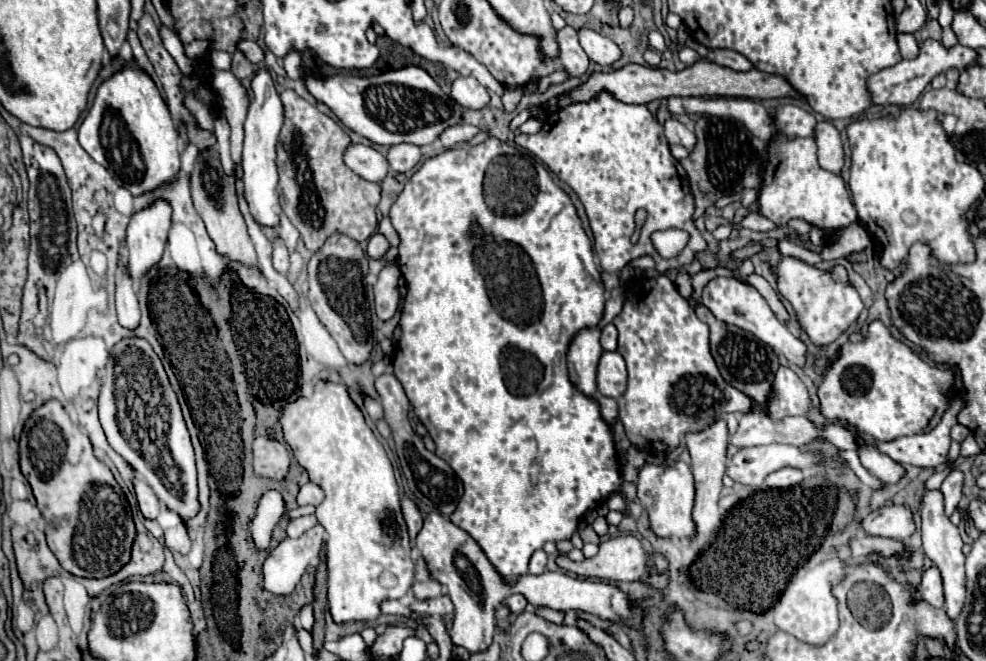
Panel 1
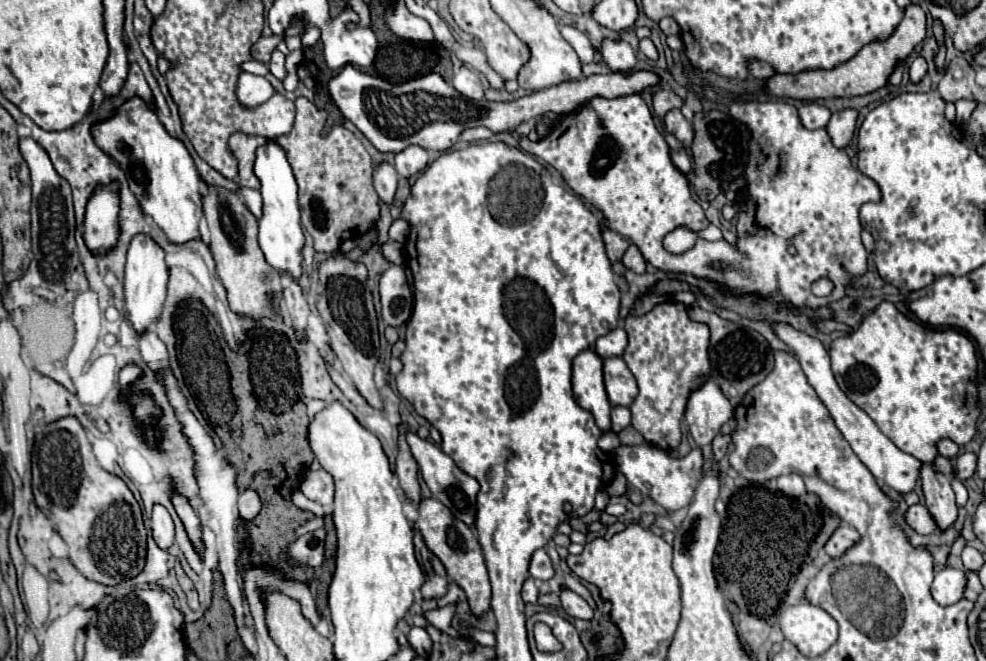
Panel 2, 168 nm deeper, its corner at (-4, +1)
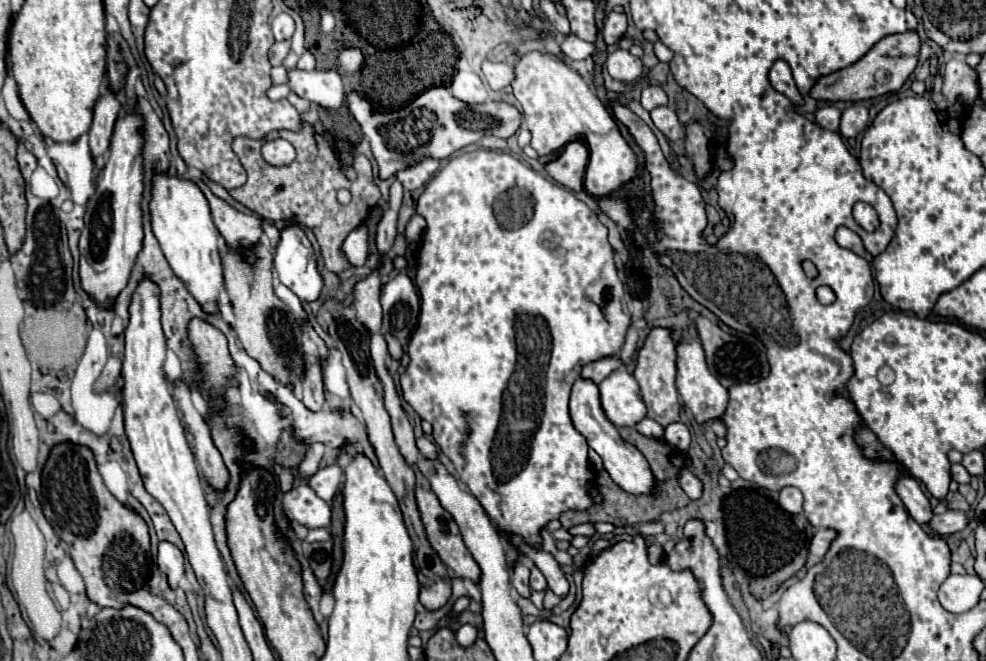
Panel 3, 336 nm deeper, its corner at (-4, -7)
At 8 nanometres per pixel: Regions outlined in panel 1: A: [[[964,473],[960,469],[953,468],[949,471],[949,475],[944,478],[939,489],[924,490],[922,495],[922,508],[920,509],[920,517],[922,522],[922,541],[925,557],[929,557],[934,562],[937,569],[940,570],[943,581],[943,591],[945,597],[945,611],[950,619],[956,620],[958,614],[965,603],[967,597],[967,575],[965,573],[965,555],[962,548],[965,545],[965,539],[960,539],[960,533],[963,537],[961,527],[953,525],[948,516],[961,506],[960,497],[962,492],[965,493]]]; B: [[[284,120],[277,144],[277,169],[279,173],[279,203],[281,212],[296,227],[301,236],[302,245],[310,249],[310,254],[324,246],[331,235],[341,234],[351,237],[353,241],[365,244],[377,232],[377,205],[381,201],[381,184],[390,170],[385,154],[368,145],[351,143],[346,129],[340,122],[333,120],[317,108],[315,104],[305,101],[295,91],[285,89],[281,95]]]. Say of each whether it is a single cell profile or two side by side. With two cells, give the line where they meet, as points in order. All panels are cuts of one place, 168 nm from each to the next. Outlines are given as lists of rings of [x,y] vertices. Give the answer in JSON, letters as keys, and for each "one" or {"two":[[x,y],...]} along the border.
{"A":{"two":[[939,489],[943,496],[944,512],[947,516]]},"B":{"two":[[351,144],[342,156],[343,162],[364,179],[380,184]]}}

